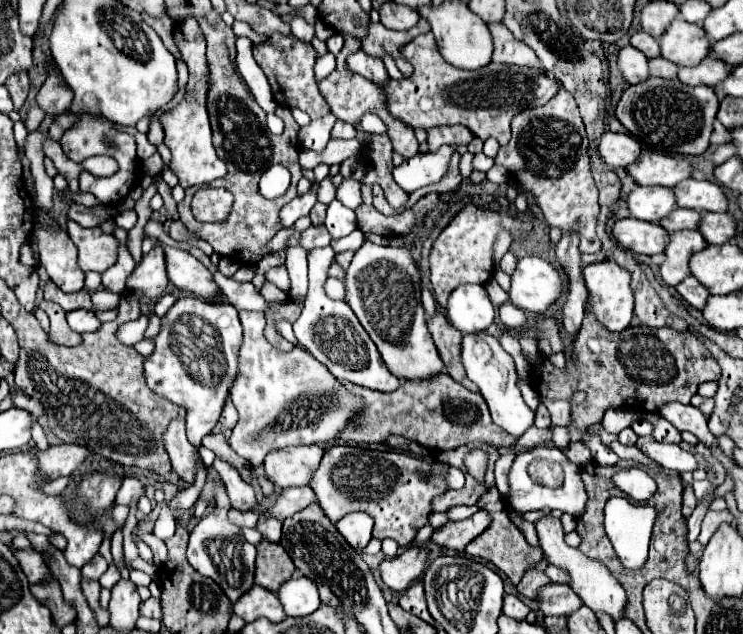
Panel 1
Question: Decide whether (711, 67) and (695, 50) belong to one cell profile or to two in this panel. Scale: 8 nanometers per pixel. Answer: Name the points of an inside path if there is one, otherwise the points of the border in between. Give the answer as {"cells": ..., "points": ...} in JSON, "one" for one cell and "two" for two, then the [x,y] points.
{"cells":"two","points":[[680,66],[696,67],[697,65],[701,64],[701,61],[704,61],[708,56],[710,56]]}

